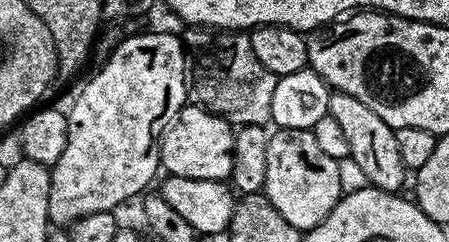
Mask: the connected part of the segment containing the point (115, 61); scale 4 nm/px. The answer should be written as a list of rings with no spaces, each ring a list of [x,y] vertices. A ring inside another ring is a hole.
[[[144,32],[141,36],[128,36],[112,53],[108,56],[108,61],[101,66],[100,72],[96,72],[88,80],[88,85],[76,96],[76,101],[72,104],[72,109],[67,109],[68,118],[68,141],[66,150],[62,150],[62,158],[51,165],[50,171],[50,214],[49,221],[53,225],[64,224],[70,226],[74,221],[81,220],[86,214],[98,214],[99,212],[113,211],[119,204],[126,204],[127,199],[143,193],[149,187],[148,183],[152,179],[157,179],[156,171],[161,171],[160,162],[160,141],[164,138],[164,133],[172,127],[176,116],[186,107],[186,101],[190,96],[190,84],[186,79],[186,49],[179,35],[171,36],[168,32]]]

